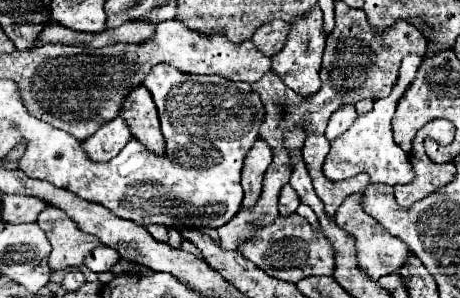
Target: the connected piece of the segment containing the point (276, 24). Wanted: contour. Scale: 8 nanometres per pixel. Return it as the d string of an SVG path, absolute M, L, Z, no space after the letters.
M273 20L269 24L263 24L255 36L253 36L253 44L265 54L265 56L273 56L273 52L279 52L287 40L287 32L289 32L289 24L283 20Z

